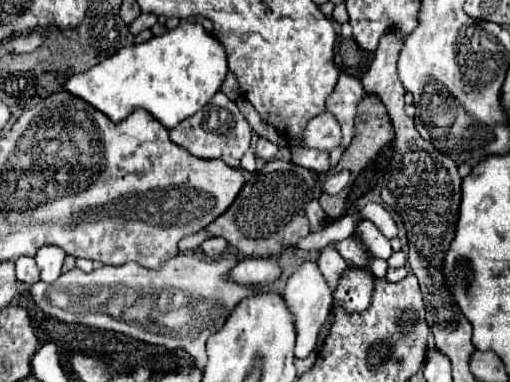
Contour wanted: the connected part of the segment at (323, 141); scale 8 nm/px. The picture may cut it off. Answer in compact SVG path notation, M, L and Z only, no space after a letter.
M321 113L309 121L305 131L301 133L299 145L331 151L339 145L339 141L341 141L341 129L339 129L337 119L329 113Z

